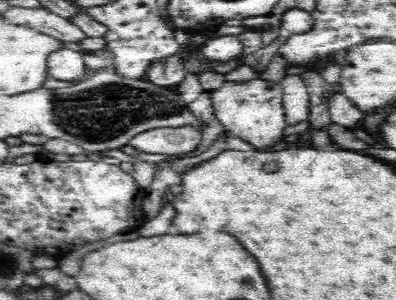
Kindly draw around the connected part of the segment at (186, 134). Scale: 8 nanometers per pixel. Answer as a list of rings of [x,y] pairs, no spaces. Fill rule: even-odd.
[[[191,125],[154,128],[133,137],[128,145],[140,152],[187,156],[197,150],[202,136],[201,129]]]

